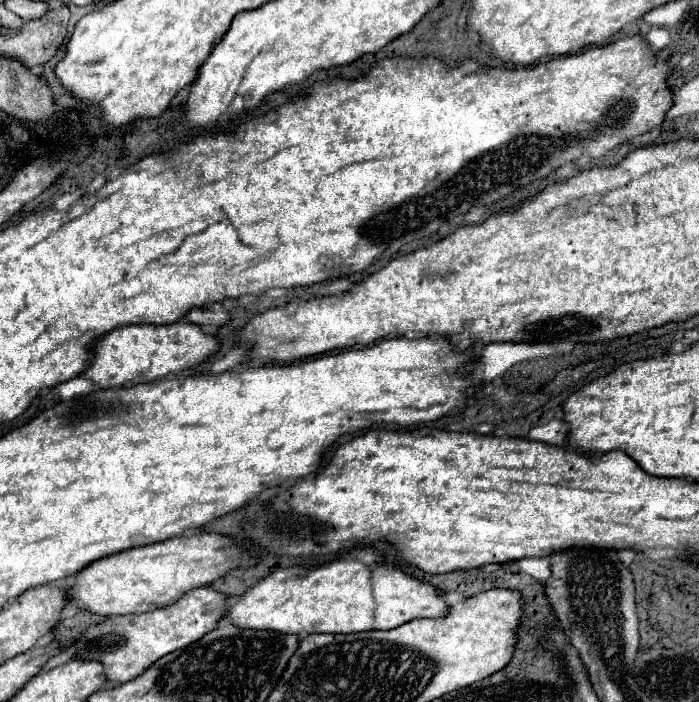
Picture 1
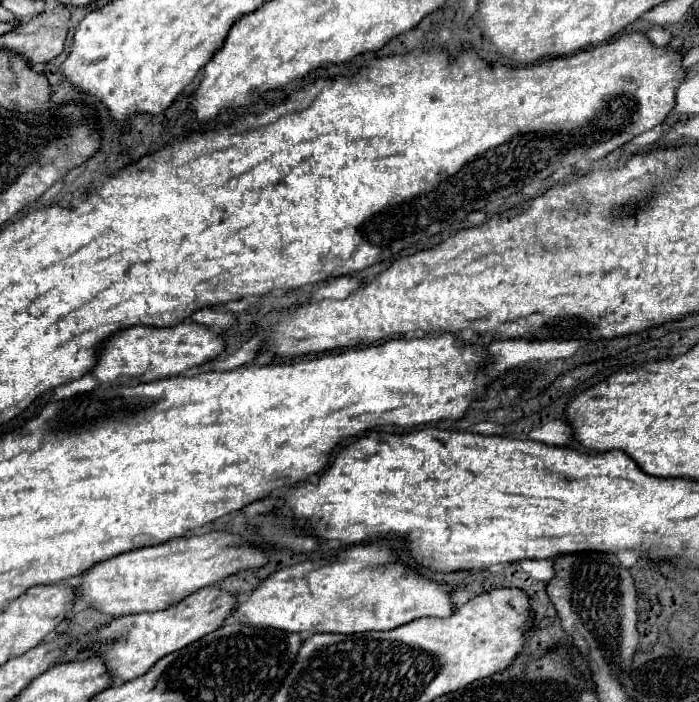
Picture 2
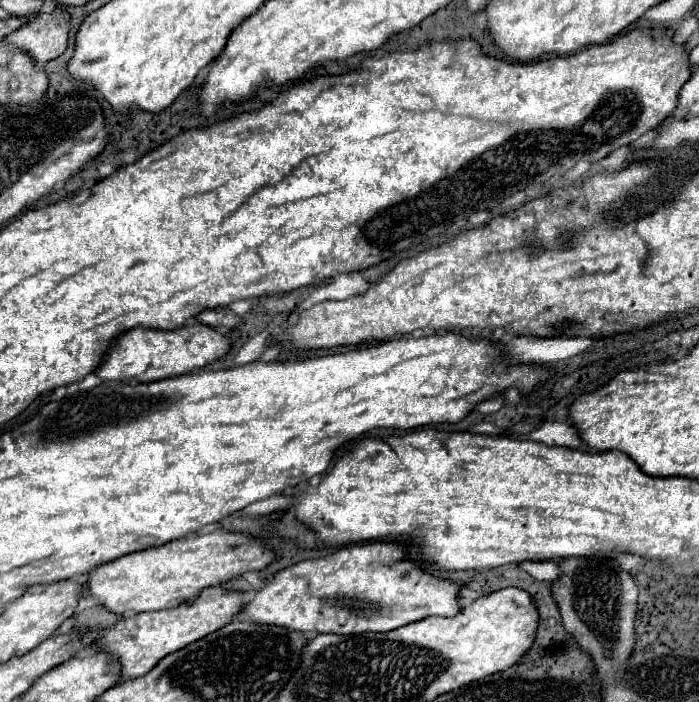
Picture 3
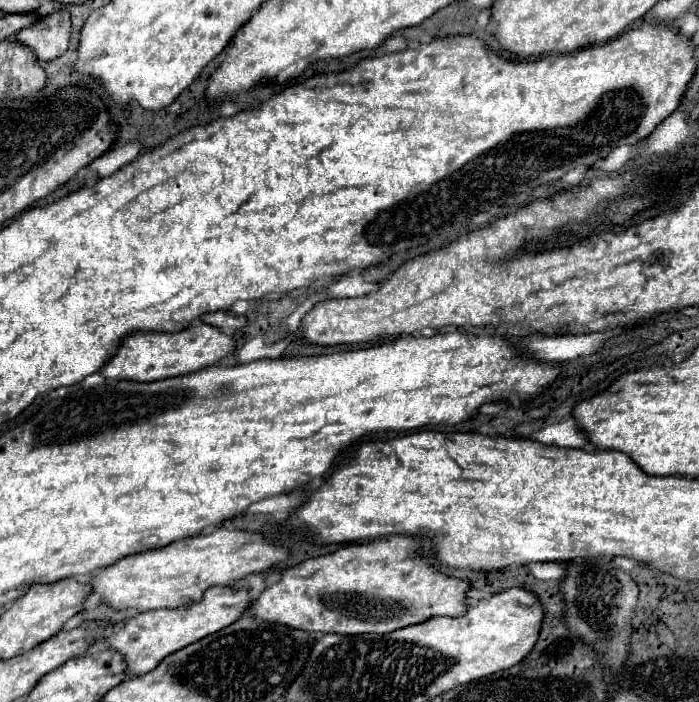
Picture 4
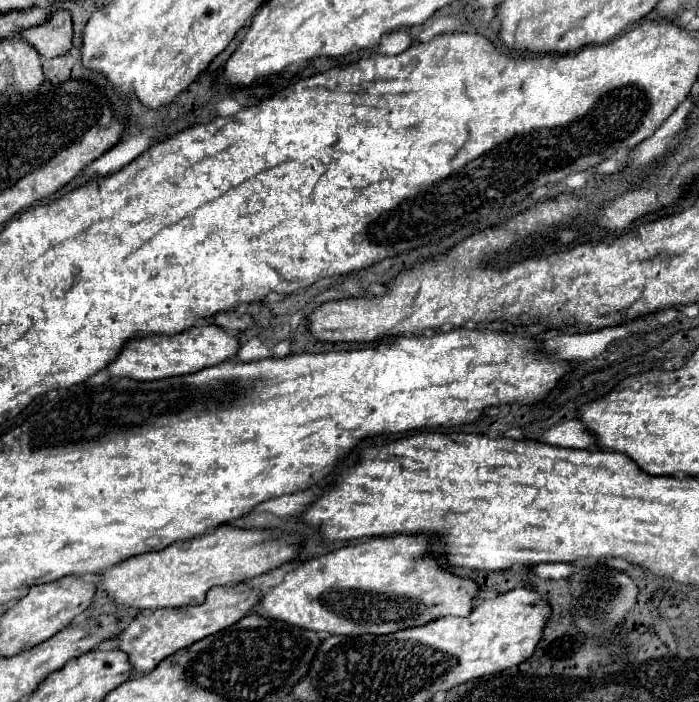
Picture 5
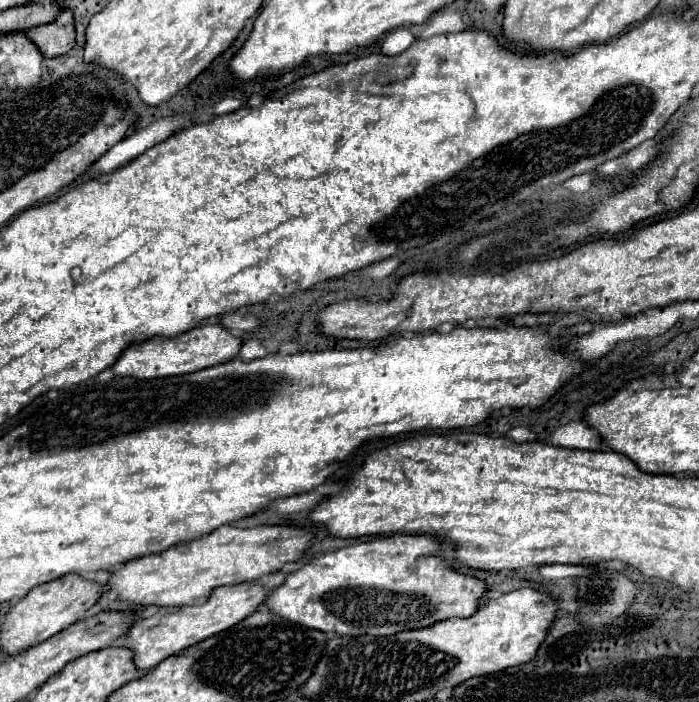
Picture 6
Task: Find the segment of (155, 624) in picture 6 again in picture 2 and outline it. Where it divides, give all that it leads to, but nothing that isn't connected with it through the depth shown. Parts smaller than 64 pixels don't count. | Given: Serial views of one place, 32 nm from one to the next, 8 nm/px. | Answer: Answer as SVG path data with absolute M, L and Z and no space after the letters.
M208 586L208 588L194 592L192 596L184 598L180 604L176 604L172 608L156 610L156 612L130 614L130 616L122 616L122 618L112 620L106 628L98 630L92 636L92 642L94 644L98 642L92 648L98 654L100 636L102 636L102 656L106 660L112 676L118 682L126 682L130 678L138 678L138 676L146 674L166 654L180 650L188 644L192 644L194 640L200 640L202 636L220 628L226 622L226 618L232 616L232 612L236 610L236 604L238 604L236 594Z

